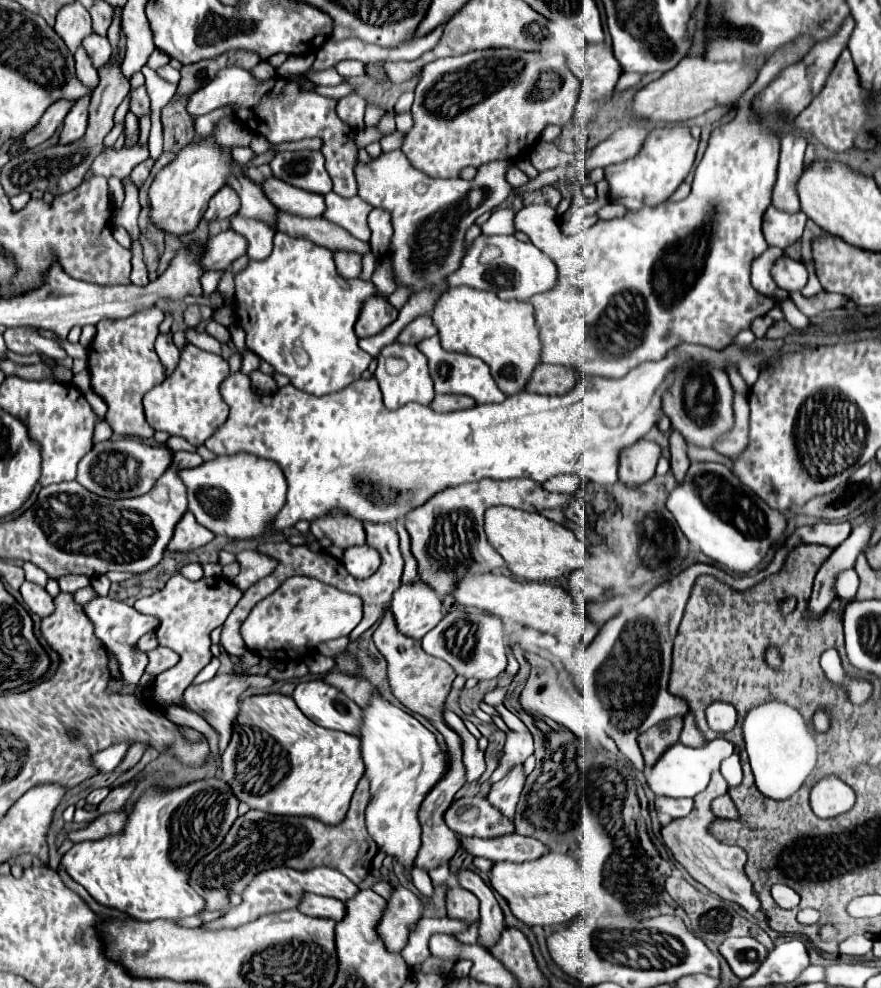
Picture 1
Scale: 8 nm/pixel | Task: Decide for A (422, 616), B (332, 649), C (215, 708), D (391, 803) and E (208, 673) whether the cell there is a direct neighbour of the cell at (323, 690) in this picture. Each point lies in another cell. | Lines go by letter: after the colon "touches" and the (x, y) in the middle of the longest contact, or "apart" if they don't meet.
A: apart
B: apart
C: apart
D: touches (362, 722)
E: apart

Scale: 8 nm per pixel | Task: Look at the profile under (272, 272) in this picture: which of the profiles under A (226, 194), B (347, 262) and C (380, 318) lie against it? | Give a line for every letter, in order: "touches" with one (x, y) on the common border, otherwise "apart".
A: apart
B: touches (338, 272)
C: touches (358, 315)

